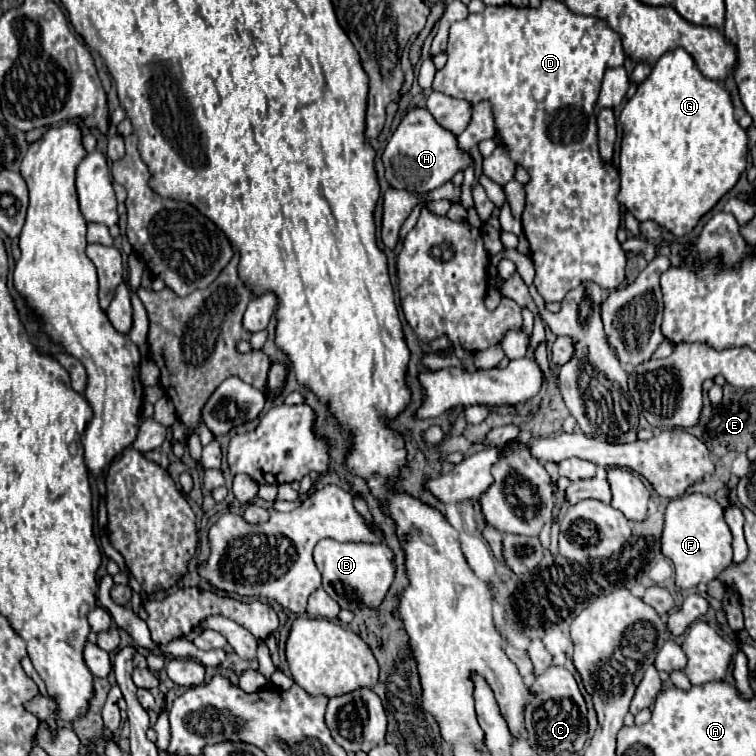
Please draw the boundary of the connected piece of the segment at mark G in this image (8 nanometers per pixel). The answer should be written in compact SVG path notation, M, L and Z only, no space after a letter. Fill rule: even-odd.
M684 48L668 52L656 62L652 74L626 102L620 114L620 124L622 144L618 202L634 214L638 222L658 222L678 238L694 230L698 220L710 212L728 190L734 188L740 174L748 166L748 136L734 118L730 94L720 82L706 78Z

